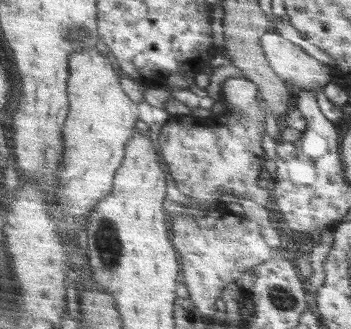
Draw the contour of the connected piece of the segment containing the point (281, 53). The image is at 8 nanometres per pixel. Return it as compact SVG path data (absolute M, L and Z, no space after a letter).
M277 30L267 31L262 36L262 45L266 49L271 66L291 84L312 91L324 88L335 82L329 64L315 58L311 53Z

